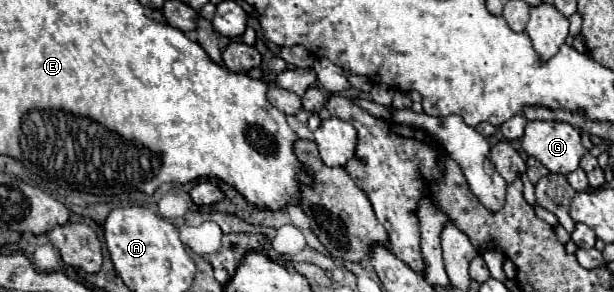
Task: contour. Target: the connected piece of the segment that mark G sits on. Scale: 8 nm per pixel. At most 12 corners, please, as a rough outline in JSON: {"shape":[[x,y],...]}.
{"shape":[[529,121],[521,147],[551,173],[575,171],[587,149],[561,121]]}

